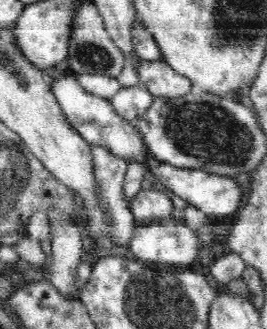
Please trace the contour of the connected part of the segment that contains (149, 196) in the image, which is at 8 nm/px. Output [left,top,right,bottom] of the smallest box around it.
[130,189,174,226]

